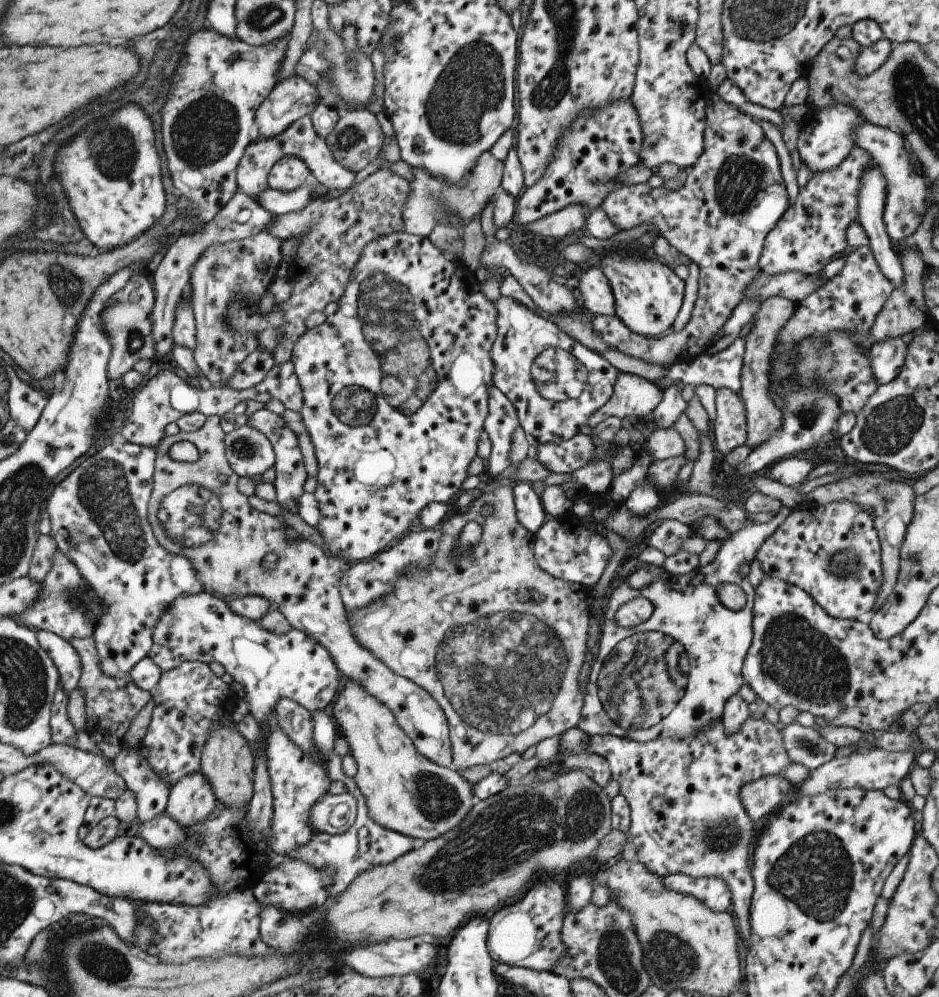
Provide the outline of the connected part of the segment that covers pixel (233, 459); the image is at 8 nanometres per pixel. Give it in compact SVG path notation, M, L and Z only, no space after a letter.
M247 424L224 434L224 454L238 478L259 477L274 464L274 453L267 438Z

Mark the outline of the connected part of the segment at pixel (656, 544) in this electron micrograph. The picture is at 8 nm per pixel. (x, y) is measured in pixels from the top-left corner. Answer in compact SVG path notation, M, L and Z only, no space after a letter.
M663 519L663 522L657 524L651 536L647 538L647 544L669 557L680 550L682 541L690 535L690 528L681 522Z

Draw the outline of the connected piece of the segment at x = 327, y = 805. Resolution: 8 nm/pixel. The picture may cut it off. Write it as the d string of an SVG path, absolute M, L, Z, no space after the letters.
M325 794L311 808L310 826L318 833L341 835L354 824L356 801L348 794L331 796Z

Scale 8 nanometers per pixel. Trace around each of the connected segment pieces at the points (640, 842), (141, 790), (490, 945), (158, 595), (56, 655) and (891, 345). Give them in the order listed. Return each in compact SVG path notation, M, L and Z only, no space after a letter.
M749 716L739 730L726 733L721 720L716 719L683 739L657 737L639 743L614 735L588 736L584 740L584 750L607 761L611 779L617 782L618 794L627 802L630 824L626 837L635 848L636 861L659 877L682 873L691 879L718 879L730 895L732 904L729 911L735 920L739 941L745 943L752 896L751 850L755 843L755 830L741 805L739 792L745 784L762 777L779 775L792 764L781 741L780 726L770 724L764 718L753 720Z
M140 748L121 749L112 766L137 801L139 822L152 820L164 812L170 788L146 762Z
M553 878L533 883L515 904L501 908L489 917L486 948L494 963L522 967L533 971L549 971L560 960L564 947L559 939L562 919L566 912L564 891Z
M127 442L125 444L107 443L104 448L97 450L95 454L87 456L79 466L75 466L75 468L73 468L73 470L71 470L71 472L69 472L69 474L67 474L67 476L65 476L65 478L63 478L63 480L53 488L43 510L43 516L46 516L50 523L49 536L55 542L56 548L61 550L61 552L63 552L65 556L67 556L67 558L76 565L76 568L82 575L84 582L94 593L96 602L102 611L100 618L97 619L94 624L91 640L94 642L98 655L99 669L105 677L114 678L125 675L137 662L139 662L139 660L148 656L152 646L153 628L158 624L160 617L167 611L167 608L179 596L190 596L204 592L202 582L198 580L198 576L196 575L192 562L177 553L169 553L165 546L159 545L151 531L151 526L147 521L146 507L150 498L150 493L152 492L152 475L154 472L155 458L155 447L145 447Z
M39 630L34 633L37 643L49 656L58 673L58 682L62 690L69 694L78 686L80 676L80 659L69 641L48 631Z
M912 334L888 339L881 343L874 343L868 350L868 362L872 380L875 385L890 382L903 367L907 344Z

